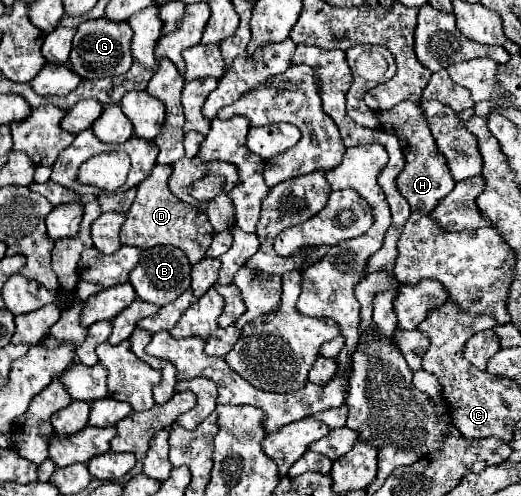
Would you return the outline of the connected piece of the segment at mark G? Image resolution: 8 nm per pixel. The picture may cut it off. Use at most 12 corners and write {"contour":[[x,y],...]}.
{"contour":[[87,20],[69,62],[81,78],[125,74],[133,64],[127,22]]}

